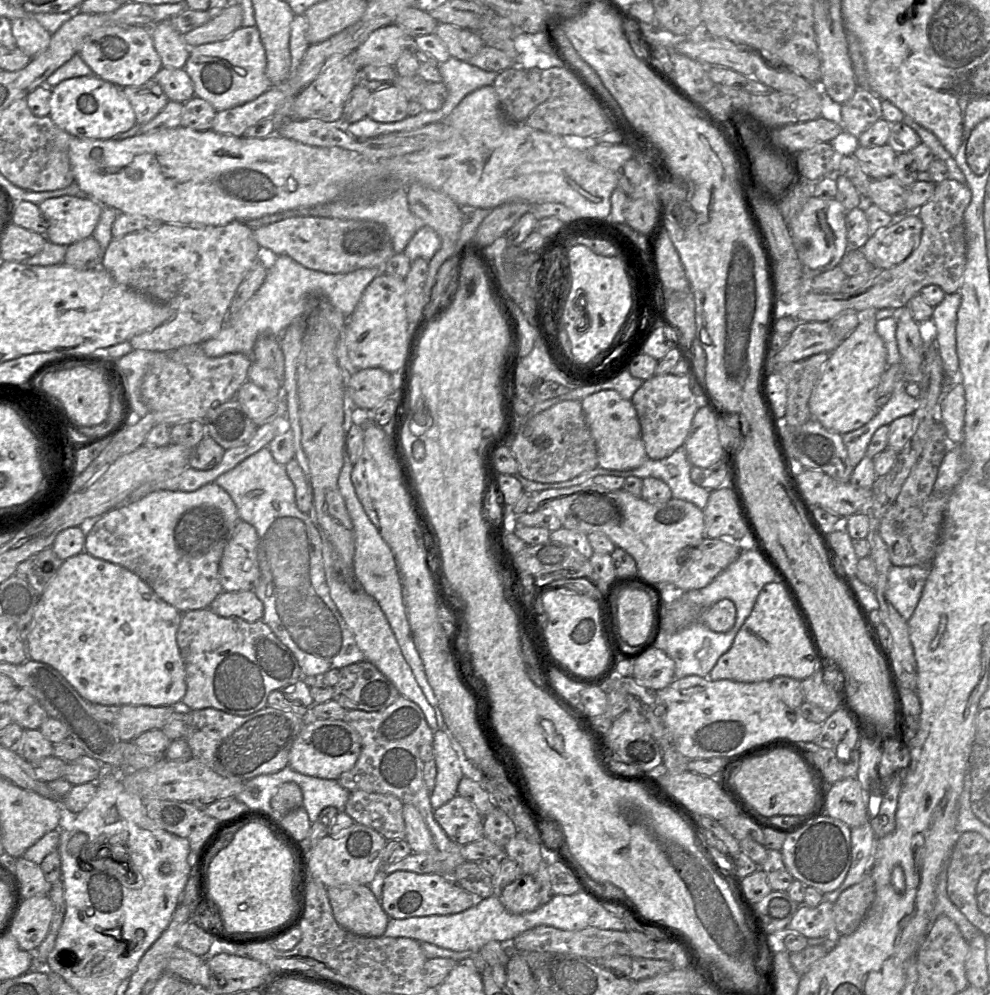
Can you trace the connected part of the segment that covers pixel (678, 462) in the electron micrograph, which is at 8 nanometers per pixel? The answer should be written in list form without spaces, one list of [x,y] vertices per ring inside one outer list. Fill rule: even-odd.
[[[682,445],[681,447],[676,449],[674,453],[669,457],[666,457],[660,460],[647,459],[640,467],[632,470],[621,471],[621,470],[609,470],[601,467],[596,467],[595,469],[586,471],[571,480],[556,482],[556,483],[539,483],[539,482],[531,481],[524,478],[520,473],[515,474],[514,476],[520,481],[521,485],[524,488],[524,491],[531,491],[533,493],[538,493],[546,489],[559,489],[559,488],[567,488],[570,486],[579,485],[584,483],[585,481],[591,480],[592,478],[598,475],[610,475],[610,476],[617,476],[617,477],[623,477],[623,478],[636,476],[641,479],[644,479],[647,477],[654,477],[664,481],[669,486],[669,488],[671,489],[673,498],[689,501],[695,504],[700,509],[704,509],[710,495],[710,490],[703,488],[701,486],[698,486],[691,480],[690,472],[692,467],[693,466],[691,465],[691,463],[687,458],[685,447],[684,445]]]

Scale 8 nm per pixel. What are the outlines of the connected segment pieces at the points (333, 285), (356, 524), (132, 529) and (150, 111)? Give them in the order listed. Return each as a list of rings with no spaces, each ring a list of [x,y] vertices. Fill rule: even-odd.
[[[279,255],[274,265],[267,270],[262,286],[245,303],[237,320],[233,325],[224,325],[212,339],[201,343],[202,349],[208,357],[216,358],[229,353],[241,353],[252,357],[253,348],[260,335],[280,336],[282,332],[297,318],[304,318],[307,312],[307,301],[310,297],[319,296],[339,309],[346,317],[355,310],[365,288],[381,272],[377,268],[361,268],[349,273],[329,274],[310,270],[294,261],[287,255]]]
[[[343,445],[343,466],[341,468],[339,478],[338,478],[338,488],[341,495],[344,498],[345,505],[349,516],[352,521],[354,536],[355,536],[355,553],[353,558],[353,570],[354,574],[366,591],[367,594],[372,596],[377,603],[379,604],[381,610],[383,611],[394,635],[399,644],[403,657],[406,662],[409,664],[413,675],[423,691],[428,703],[432,706],[435,711],[435,717],[437,721],[438,729],[448,732],[446,728],[445,721],[443,719],[442,713],[439,709],[437,699],[433,692],[432,687],[430,686],[423,662],[421,657],[416,649],[413,634],[411,631],[411,627],[408,622],[408,618],[406,615],[404,603],[403,603],[403,595],[402,595],[402,585],[397,569],[397,565],[395,562],[395,558],[393,552],[389,545],[385,542],[383,537],[381,536],[378,528],[373,524],[373,522],[368,517],[367,513],[364,510],[363,505],[358,499],[353,483],[351,481],[351,473],[354,464],[350,461],[348,455],[348,447]]]
[[[216,482],[191,492],[157,490],[136,501],[125,502],[89,522],[84,551],[136,573],[161,599],[181,613],[186,613],[209,608],[223,591],[219,579],[220,561],[239,520],[233,499]]]
[[[152,78],[141,86],[122,88],[135,113],[136,124],[143,125],[152,120],[168,103],[168,98]]]

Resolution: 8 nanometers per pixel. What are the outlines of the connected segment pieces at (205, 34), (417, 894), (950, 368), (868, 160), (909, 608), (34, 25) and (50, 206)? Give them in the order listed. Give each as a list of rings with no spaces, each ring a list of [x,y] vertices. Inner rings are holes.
[[[230,2],[220,11],[213,12],[212,18],[206,24],[184,35],[184,40],[190,48],[222,41],[242,26],[242,9],[234,2]]]
[[[395,871],[385,878],[381,907],[391,919],[407,919],[431,915],[451,915],[471,908],[477,899],[455,883],[451,877],[441,874],[417,874],[411,871]]]
[[[956,292],[953,294],[946,294],[942,302],[933,308],[932,320],[937,330],[935,345],[942,359],[943,370],[947,379],[958,379],[959,361],[956,350],[956,325],[960,304],[961,295],[959,292]]]
[[[888,144],[866,148],[858,146],[853,156],[862,165],[871,180],[893,176],[897,153]]]
[[[926,565],[892,566],[889,571],[886,597],[906,621],[918,605],[929,573],[930,567]]]
[[[17,18],[10,21],[16,47],[28,57],[33,58],[47,49],[52,34],[44,29],[36,20]]]
[[[66,195],[47,199],[38,207],[47,222],[47,240],[70,246],[92,236],[103,206],[89,197]]]

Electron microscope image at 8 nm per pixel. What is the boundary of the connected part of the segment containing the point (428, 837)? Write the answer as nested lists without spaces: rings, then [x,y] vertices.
[[[403,803],[405,841],[413,853],[429,853],[435,848],[432,835],[417,808]]]

